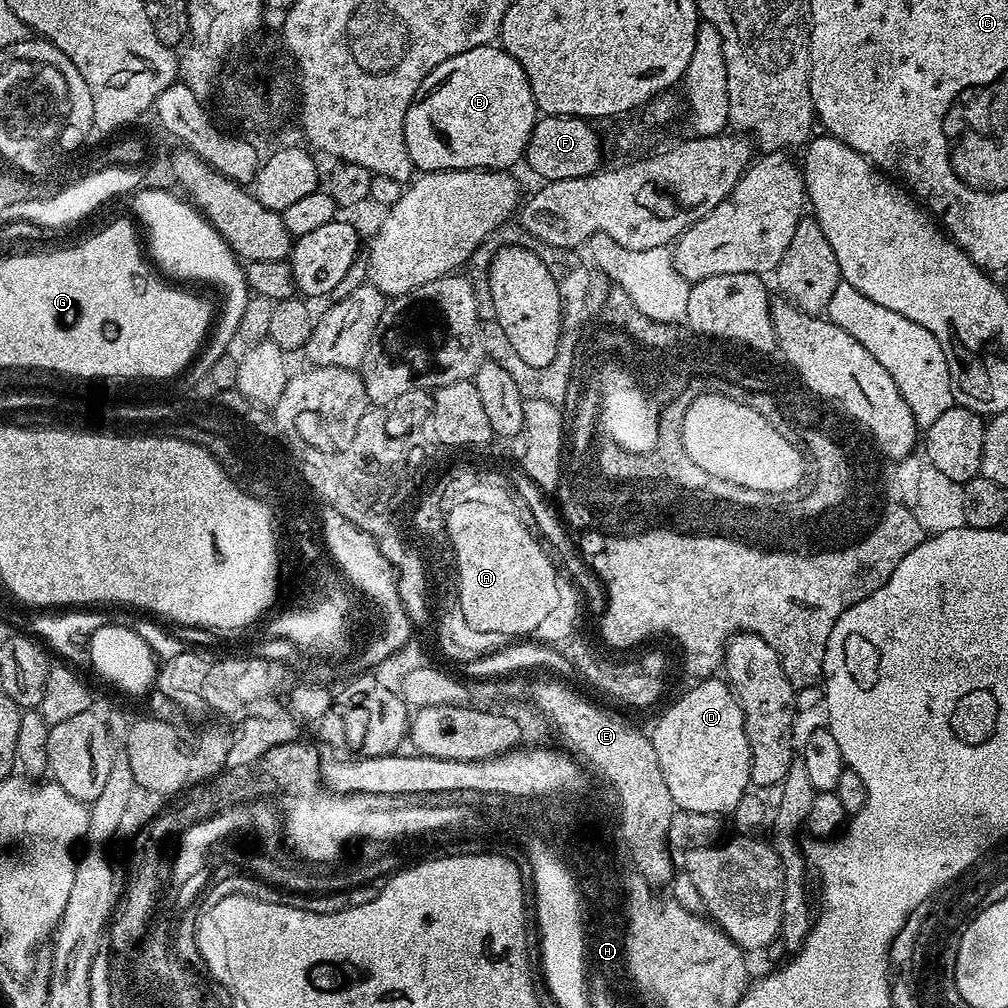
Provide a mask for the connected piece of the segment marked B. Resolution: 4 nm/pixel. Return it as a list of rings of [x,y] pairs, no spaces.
[[[495,43],[483,44],[474,50],[466,50],[462,54],[454,54],[446,62],[439,64],[418,86],[416,96],[412,100],[410,110],[406,110],[406,122],[404,123],[404,137],[406,138],[406,150],[412,159],[413,169],[421,173],[426,172],[462,172],[465,170],[508,170],[512,164],[522,160],[528,147],[528,139],[534,130],[538,119],[538,109],[534,102],[534,94],[530,90],[528,75],[522,70],[522,66],[503,47]]]

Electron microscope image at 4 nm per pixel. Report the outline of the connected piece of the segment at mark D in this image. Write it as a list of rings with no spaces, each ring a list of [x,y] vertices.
[[[715,683],[697,688],[664,716],[657,735],[663,747],[670,745],[674,758],[670,770],[673,778],[667,789],[672,800],[680,797],[692,811],[719,814],[731,813],[738,806],[750,788],[752,751],[744,729],[744,711],[731,688],[726,690]]]

